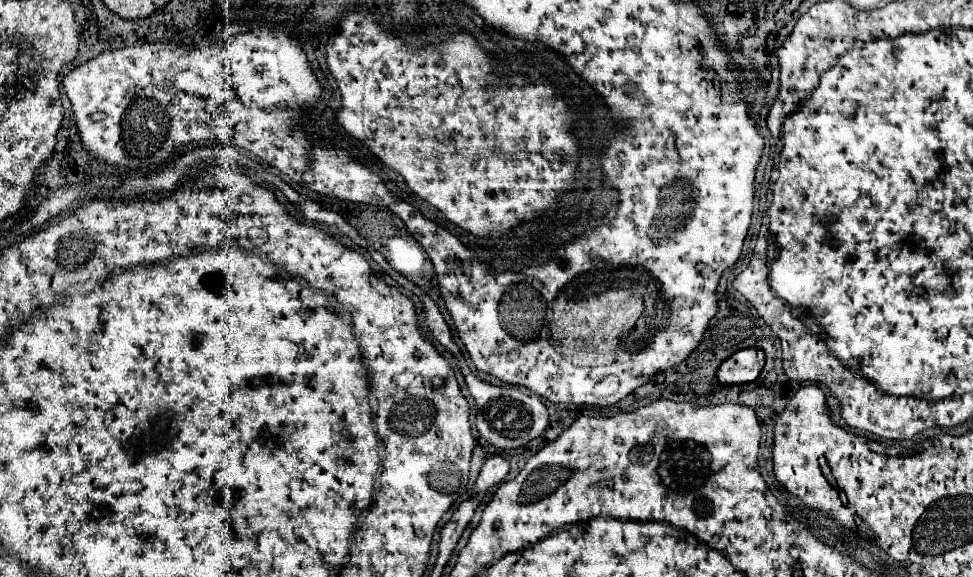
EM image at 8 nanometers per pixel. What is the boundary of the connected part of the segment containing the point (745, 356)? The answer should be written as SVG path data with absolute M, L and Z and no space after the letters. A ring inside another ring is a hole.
M745 348L727 358L717 370L721 384L747 384L757 380L765 366L765 352L759 348Z

